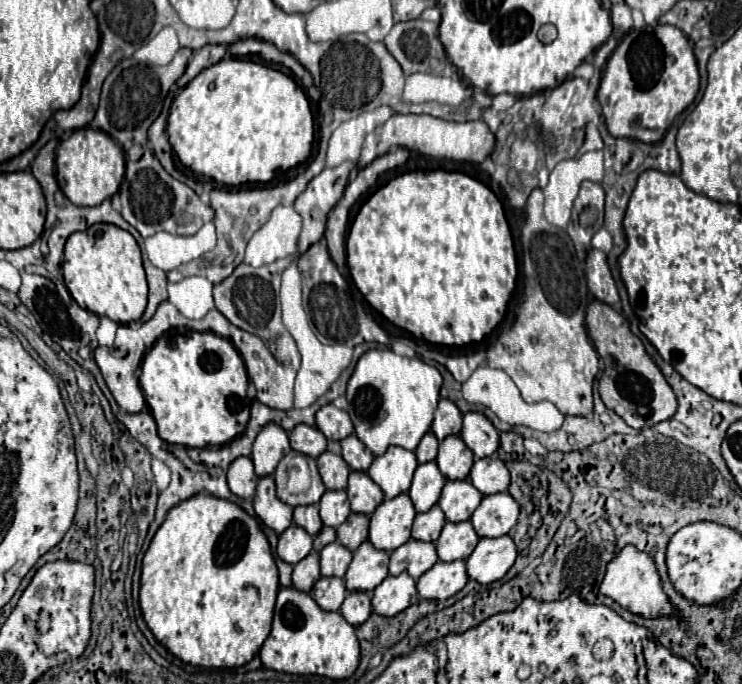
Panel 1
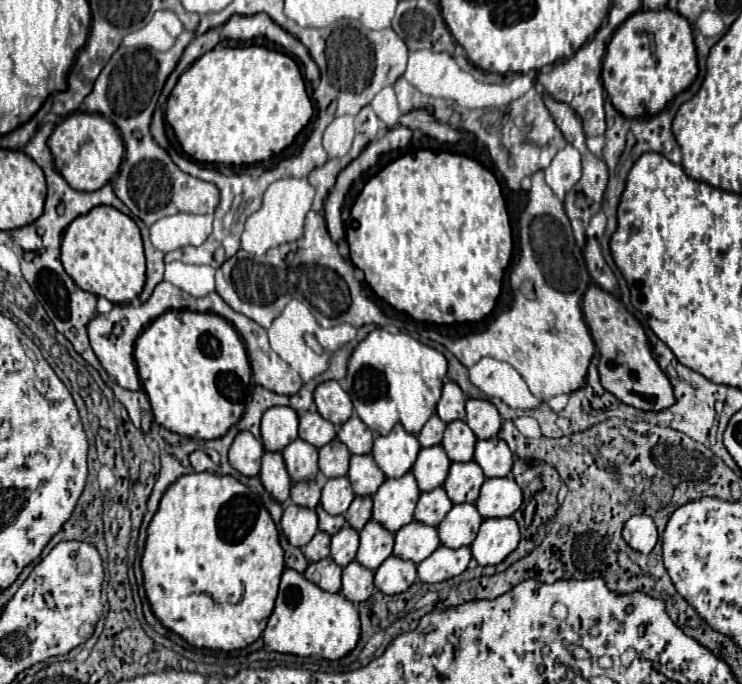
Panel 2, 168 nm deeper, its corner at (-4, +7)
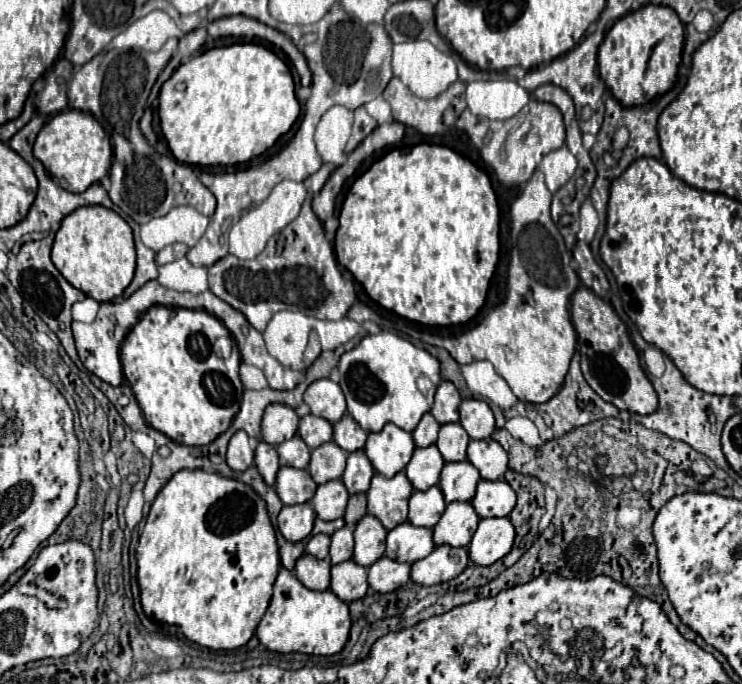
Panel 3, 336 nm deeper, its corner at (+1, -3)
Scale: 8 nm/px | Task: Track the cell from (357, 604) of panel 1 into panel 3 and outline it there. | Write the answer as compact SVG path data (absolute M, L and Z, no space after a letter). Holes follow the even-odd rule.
M354 560L332 566L330 568L330 590L346 604L362 598L368 590L366 568L358 566Z

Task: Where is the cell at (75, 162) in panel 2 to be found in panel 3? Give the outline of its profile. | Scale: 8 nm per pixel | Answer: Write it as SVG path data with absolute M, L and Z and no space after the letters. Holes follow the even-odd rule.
M68 108L52 116L42 126L34 140L34 156L64 190L84 192L88 186L100 182L100 178L108 174L112 162L112 146L108 134L92 114Z

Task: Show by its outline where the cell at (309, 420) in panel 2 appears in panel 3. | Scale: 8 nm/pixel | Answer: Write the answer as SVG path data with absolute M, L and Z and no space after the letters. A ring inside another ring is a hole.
M306 414L300 420L298 434L314 450L320 444L332 440L332 424L326 418L320 418L320 416L314 416L314 414Z

